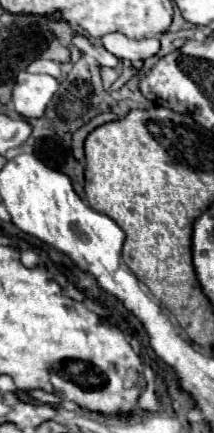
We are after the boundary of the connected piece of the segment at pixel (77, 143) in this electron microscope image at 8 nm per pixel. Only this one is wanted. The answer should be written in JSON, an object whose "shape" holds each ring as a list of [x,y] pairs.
{"shape":[[[104,115],[92,119],[88,125],[84,125],[82,129],[78,129],[78,131],[74,133],[74,137],[72,137],[72,153],[74,153],[74,159],[76,159],[76,161],[84,161],[84,137],[86,137],[94,127],[98,127],[102,119],[104,119]]]}

